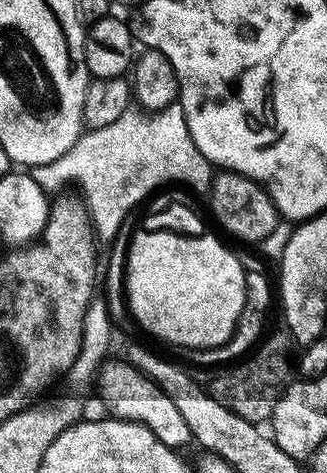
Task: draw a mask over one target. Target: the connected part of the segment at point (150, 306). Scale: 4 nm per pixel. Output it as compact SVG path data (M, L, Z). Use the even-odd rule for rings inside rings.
M149 229L133 236L130 241L130 251L126 254L126 297L130 305L130 314L135 324L139 323L150 335L163 339L166 343L175 343L178 349L191 347L218 347L227 343L238 324L240 313L244 309L246 300L246 271L242 263L217 239L214 235L203 233L201 235L178 235L175 231L165 229Z

